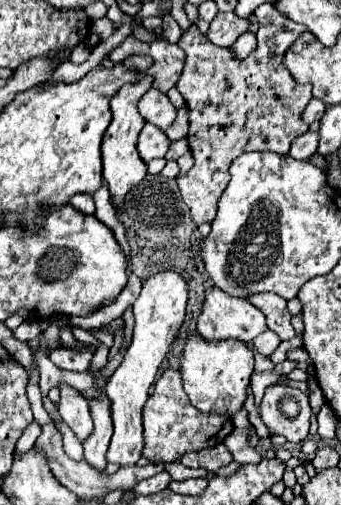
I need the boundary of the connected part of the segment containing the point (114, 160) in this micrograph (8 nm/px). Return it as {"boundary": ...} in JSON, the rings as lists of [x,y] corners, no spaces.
{"boundary":[[[144,76],[142,82],[136,82],[136,84],[126,84],[122,86],[110,106],[112,106],[112,122],[102,138],[102,164],[104,164],[104,182],[108,184],[108,190],[110,190],[110,202],[116,206],[116,208],[122,208],[124,206],[124,196],[144,180],[146,176],[146,164],[142,162],[142,158],[138,156],[138,150],[136,150],[136,142],[138,142],[138,134],[142,130],[142,126],[146,124],[144,118],[138,114],[138,100],[142,98],[142,94],[152,88],[152,78],[150,76]]]}

